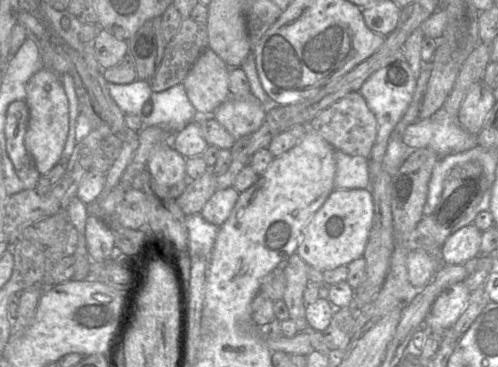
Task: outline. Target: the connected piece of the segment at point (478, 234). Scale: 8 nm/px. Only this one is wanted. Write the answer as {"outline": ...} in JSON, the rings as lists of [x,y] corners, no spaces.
{"outline":[[[470,224],[453,232],[441,248],[444,265],[462,265],[480,255],[482,232]]]}

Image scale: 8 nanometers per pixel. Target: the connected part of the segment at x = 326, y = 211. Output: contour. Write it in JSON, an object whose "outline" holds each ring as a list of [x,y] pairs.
{"outline":[[[334,189],[303,230],[298,255],[309,266],[324,272],[363,257],[373,225],[374,201],[370,189]]]}

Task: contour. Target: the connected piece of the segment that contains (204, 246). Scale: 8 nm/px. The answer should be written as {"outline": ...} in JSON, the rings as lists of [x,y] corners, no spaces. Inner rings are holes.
{"outline":[[[201,214],[187,215],[186,216],[186,225],[188,228],[188,253],[191,257],[191,260],[192,260],[192,257],[205,257],[206,261],[207,261],[207,268],[208,268],[208,263],[209,263],[209,260],[210,260],[210,257],[211,257],[211,254],[212,254],[212,251],[214,248],[215,240],[216,240],[216,237],[217,237],[220,227],[207,222],[202,217]]]}

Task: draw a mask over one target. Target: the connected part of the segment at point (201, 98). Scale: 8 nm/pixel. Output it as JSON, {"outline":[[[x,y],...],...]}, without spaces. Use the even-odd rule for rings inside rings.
{"outline":[[[209,47],[198,57],[183,81],[199,116],[211,116],[230,96],[227,64]]]}

